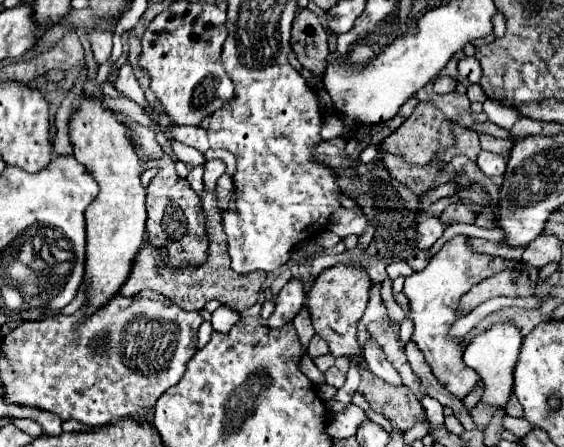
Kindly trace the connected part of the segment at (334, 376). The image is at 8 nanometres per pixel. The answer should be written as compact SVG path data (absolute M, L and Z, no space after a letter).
M330 366L330 368L324 372L324 378L326 378L326 384L330 384L330 386L334 386L334 388L340 388L340 386L346 382L346 376L342 376L336 366Z

